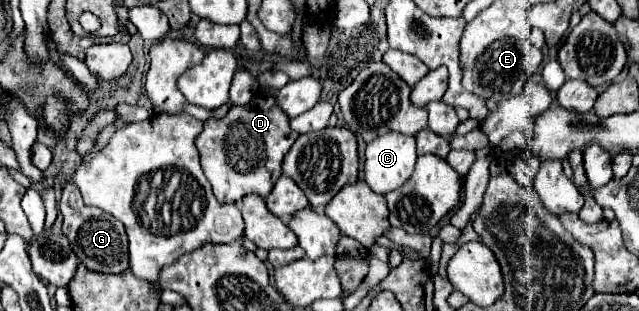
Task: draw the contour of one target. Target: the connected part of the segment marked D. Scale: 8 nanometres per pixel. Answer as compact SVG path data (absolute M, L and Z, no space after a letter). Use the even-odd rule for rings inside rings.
M257 91L247 105L231 105L223 119L205 121L205 129L197 135L195 145L215 199L219 203L237 203L247 193L255 193L265 199L281 177L281 161L297 137L299 133L291 131L289 117L277 107L275 97L263 91Z

